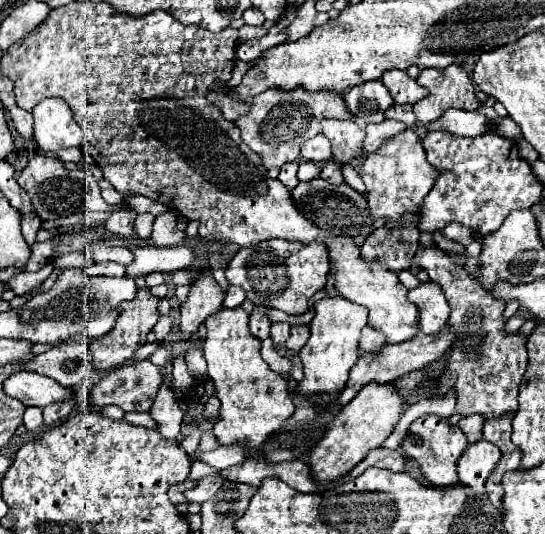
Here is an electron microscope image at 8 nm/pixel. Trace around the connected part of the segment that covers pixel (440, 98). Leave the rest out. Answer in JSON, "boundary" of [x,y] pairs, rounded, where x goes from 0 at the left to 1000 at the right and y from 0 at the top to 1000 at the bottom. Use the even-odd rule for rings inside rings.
{"boundary":[[[824,122],[817,129],[776,129],[765,152],[787,167],[787,182],[758,197],[758,212],[772,230],[802,227],[820,204],[872,208],[879,200],[868,152],[842,122]]]}

